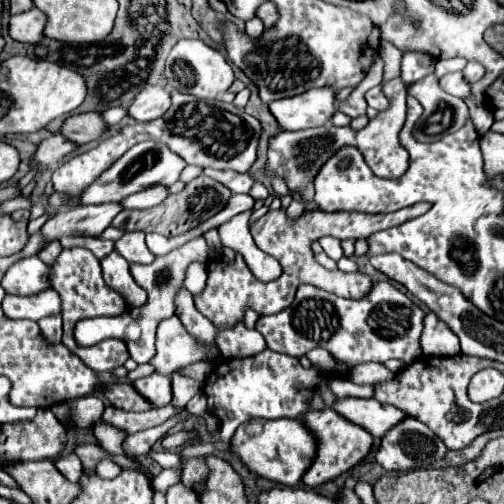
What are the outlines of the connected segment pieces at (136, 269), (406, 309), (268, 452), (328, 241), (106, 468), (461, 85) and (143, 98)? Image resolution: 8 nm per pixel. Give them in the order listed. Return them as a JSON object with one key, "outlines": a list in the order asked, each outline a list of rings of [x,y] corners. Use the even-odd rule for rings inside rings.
{"outlines":[[[[195,237],[189,243],[185,243],[183,247],[157,257],[151,265],[141,265],[141,263],[131,263],[131,275],[135,279],[137,285],[141,285],[147,291],[147,303],[143,307],[131,307],[129,311],[125,311],[121,317],[99,317],[99,319],[85,319],[75,327],[75,335],[79,337],[79,343],[83,345],[93,345],[99,343],[107,337],[119,337],[125,341],[127,349],[131,351],[131,359],[137,363],[149,363],[155,357],[155,325],[159,325],[161,319],[171,317],[175,311],[173,305],[173,295],[175,291],[183,285],[183,277],[185,277],[185,269],[189,263],[193,261],[201,261],[207,263],[209,259],[215,257],[215,251],[211,251],[207,247],[207,241],[203,237]]],[[[389,281],[373,283],[363,299],[343,299],[311,285],[297,289],[295,301],[287,307],[287,315],[259,317],[257,331],[265,337],[267,347],[275,353],[303,357],[315,347],[327,349],[335,359],[351,363],[385,363],[389,359],[405,361],[407,365],[421,357],[419,335],[425,313]]],[[[275,419],[261,423],[263,431],[259,435],[245,433],[245,427],[239,427],[239,431],[235,431],[229,443],[231,455],[237,457],[257,477],[265,477],[269,481],[289,487],[297,485],[301,481],[301,475],[307,471],[307,467],[313,461],[315,437],[311,435],[311,431],[305,429],[305,425],[299,419]]],[[[321,237],[319,239],[319,243],[321,243],[321,247],[323,247],[323,251],[331,257],[331,259],[341,259],[343,257],[343,251],[341,251],[341,245],[339,245],[339,241],[335,239],[335,237]]],[[[103,459],[99,465],[97,465],[97,473],[101,479],[113,479],[121,473],[121,467],[117,467],[113,461],[109,459]]],[[[457,71],[457,73],[449,73],[449,75],[443,75],[439,79],[439,85],[443,91],[459,97],[459,99],[469,99],[471,97],[471,85],[463,79],[463,73]]],[[[153,85],[153,87],[143,87],[143,91],[139,91],[139,95],[133,99],[133,103],[129,105],[129,117],[133,117],[135,121],[153,121],[157,117],[161,117],[171,105],[171,97],[169,91],[165,87]]]]}

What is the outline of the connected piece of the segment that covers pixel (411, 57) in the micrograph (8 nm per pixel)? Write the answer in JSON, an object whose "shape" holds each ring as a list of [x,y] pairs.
{"shape":[[[405,51],[401,59],[401,79],[411,85],[435,69],[435,57],[419,51]]]}

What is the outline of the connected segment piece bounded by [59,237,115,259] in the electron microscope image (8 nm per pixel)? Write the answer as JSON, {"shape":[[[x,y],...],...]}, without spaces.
{"shape":[[[63,237],[59,241],[61,241],[63,247],[85,247],[85,249],[93,251],[93,255],[97,259],[107,257],[115,249],[113,241],[105,241],[105,239],[99,239],[99,237]]]}

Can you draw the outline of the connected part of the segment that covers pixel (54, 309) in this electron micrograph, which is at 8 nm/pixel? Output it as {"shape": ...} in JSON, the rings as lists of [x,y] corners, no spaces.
{"shape":[[[47,289],[47,291],[41,291],[37,295],[27,295],[27,297],[5,295],[1,307],[9,319],[39,321],[47,315],[59,313],[61,311],[61,299],[59,299],[57,291]]]}

